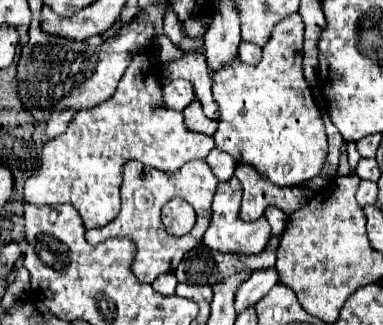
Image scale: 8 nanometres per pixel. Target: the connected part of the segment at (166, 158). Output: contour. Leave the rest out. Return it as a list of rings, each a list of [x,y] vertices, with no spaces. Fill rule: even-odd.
[[[146,48],[138,52],[124,72],[116,92],[112,98],[104,100],[102,104],[76,112],[74,120],[70,122],[68,130],[52,140],[48,140],[42,148],[42,164],[34,176],[30,176],[24,184],[24,202],[34,206],[54,206],[54,204],[72,204],[84,220],[84,228],[104,228],[120,214],[120,186],[122,186],[122,164],[128,160],[140,160],[150,168],[174,172],[180,170],[186,162],[196,158],[206,158],[208,152],[214,148],[214,138],[200,136],[190,132],[184,126],[184,116],[180,112],[156,110],[154,106],[160,102],[162,96],[162,82],[160,76],[162,68],[156,60],[154,48]]]

